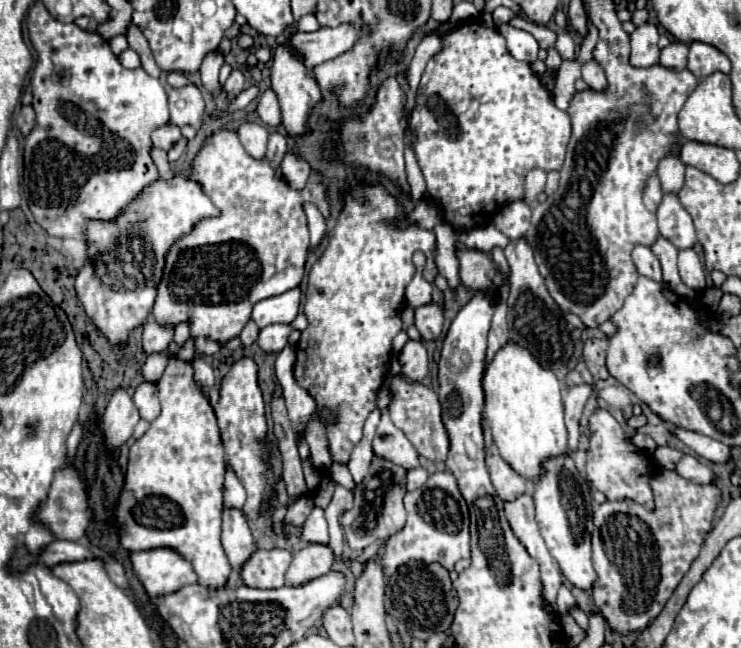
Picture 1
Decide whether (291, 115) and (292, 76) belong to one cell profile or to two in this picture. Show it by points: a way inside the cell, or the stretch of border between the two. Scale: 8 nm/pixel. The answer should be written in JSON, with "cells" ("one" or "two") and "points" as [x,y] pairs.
{"cells":"one","points":[[295,97]]}

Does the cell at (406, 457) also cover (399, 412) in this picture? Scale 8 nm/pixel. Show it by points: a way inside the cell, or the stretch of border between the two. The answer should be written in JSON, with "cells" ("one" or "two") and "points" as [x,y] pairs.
{"cells":"two","points":[[389,390],[391,392],[390,418],[400,430],[404,431],[404,434],[412,442],[414,448],[418,451],[419,457],[422,459]]}

